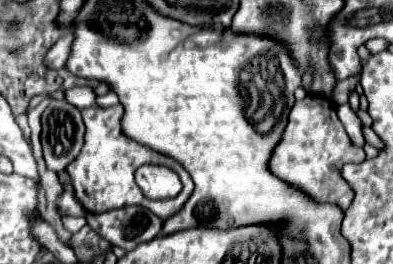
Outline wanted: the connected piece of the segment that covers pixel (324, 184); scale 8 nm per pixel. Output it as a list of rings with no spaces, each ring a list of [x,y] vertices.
[[[308,93],[302,100],[296,101],[290,111],[284,138],[272,158],[272,172],[294,186],[300,186],[304,192],[312,192],[312,198],[324,198],[324,202],[334,202],[346,210],[352,202],[352,188],[340,172],[346,162],[362,160],[364,150],[352,144],[338,120],[335,105],[326,98]]]

